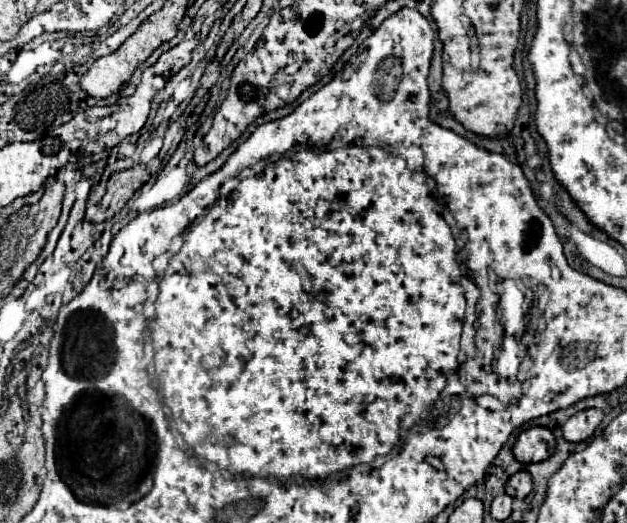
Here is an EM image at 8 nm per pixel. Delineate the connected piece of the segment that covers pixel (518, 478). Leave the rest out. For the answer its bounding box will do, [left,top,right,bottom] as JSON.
[506,471,532,499]

